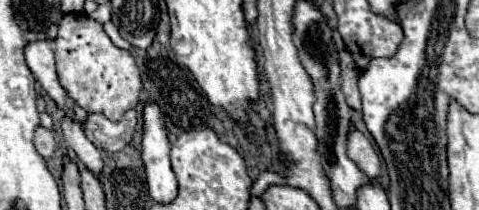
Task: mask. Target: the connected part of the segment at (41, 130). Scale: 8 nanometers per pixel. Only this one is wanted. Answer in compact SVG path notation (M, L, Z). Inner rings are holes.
M42 125L36 127L36 137L34 137L34 145L36 145L36 151L44 157L44 159L50 159L56 151L56 139L54 139L54 133Z

